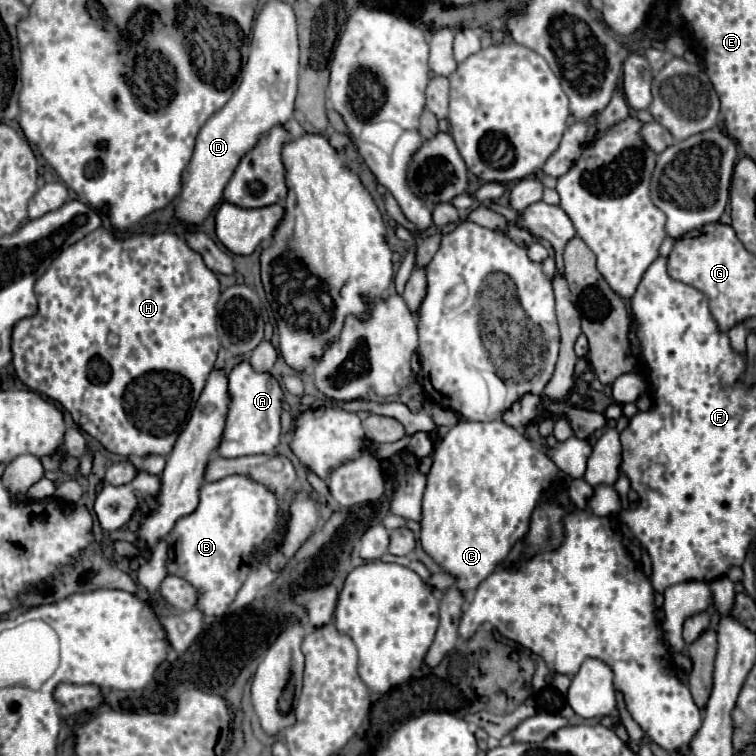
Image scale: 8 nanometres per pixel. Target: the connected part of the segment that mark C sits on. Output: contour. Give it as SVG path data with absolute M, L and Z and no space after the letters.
M461 419L453 425L437 443L433 451L433 465L427 475L427 487L423 495L423 519L421 519L421 545L435 563L445 567L451 575L457 575L457 587L461 591L475 589L485 577L489 577L499 561L503 561L513 545L527 535L531 515L543 495L551 489L557 465L545 451L533 447L533 443L515 427L509 427L503 419L491 423L477 423Z

